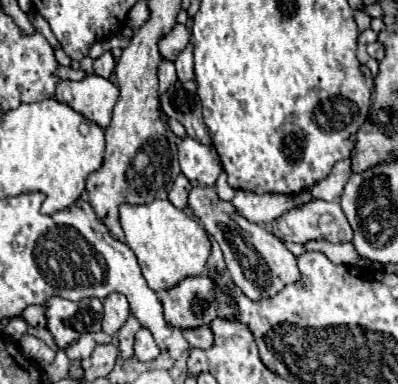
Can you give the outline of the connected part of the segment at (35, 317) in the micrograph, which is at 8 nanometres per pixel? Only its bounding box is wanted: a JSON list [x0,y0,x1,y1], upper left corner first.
[22,306,46,328]

